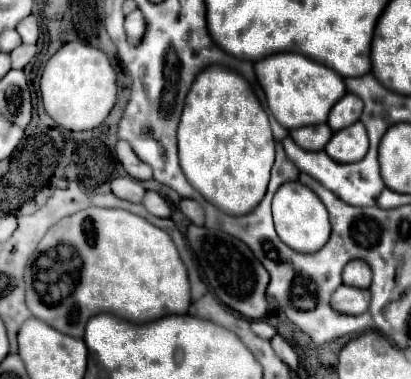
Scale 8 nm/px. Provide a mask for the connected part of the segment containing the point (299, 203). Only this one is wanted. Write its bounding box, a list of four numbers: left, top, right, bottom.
[273,181,331,253]

